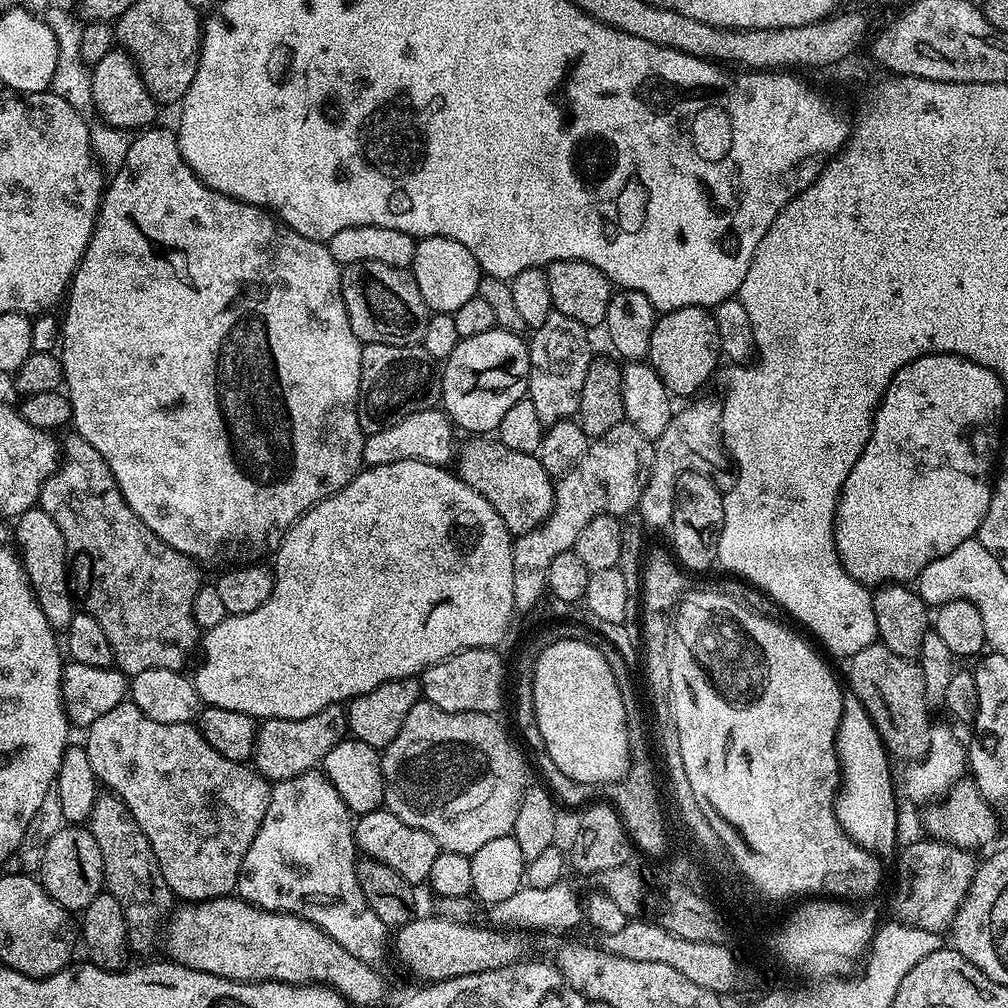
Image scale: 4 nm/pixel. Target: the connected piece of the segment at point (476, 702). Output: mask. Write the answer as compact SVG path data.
M463 648L424 669L418 676L423 699L447 712L499 713L504 700L504 664L498 653L491 648Z

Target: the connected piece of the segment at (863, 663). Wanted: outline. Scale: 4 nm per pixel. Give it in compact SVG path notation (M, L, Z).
M867 644L847 661L847 687L868 711L881 742L897 760L915 762L928 753L932 741L933 721L928 721L930 703L922 670L915 659L894 654L885 644Z

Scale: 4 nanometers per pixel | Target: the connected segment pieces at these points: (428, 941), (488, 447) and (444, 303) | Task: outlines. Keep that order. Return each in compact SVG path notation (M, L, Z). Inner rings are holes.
M424 916L421 920L420 917L414 918L410 923L395 929L396 956L420 982L482 974L488 968L502 968L523 957L520 955L524 952L524 944L516 937L519 935L501 934L495 927L483 927L479 928L476 924L455 924L452 920L439 920L436 916Z
M488 438L481 440L484 440L481 444L470 445L464 457L462 452L458 475L466 482L466 486L478 490L478 494L482 494L482 498L486 498L486 502L498 510L502 522L513 537L524 536L551 515L552 505L556 503L554 478L542 470L539 455L522 454L499 442L491 444Z
M426 236L416 240L414 262L410 269L418 282L418 290L422 290L422 298L433 313L454 313L458 306L470 302L480 291L482 275L478 262L462 242L454 242L441 236Z

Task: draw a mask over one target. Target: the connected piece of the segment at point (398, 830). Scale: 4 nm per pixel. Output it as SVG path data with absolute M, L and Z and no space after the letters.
M383 806L377 812L359 817L354 824L354 835L359 851L364 856L390 866L390 870L398 870L398 874L402 874L402 878L406 878L406 882L413 886L423 885L427 881L430 869L434 867L434 858L438 858L442 851L440 843L430 834L426 834L426 830L406 826L402 818Z

